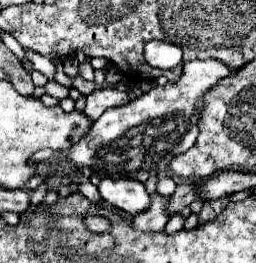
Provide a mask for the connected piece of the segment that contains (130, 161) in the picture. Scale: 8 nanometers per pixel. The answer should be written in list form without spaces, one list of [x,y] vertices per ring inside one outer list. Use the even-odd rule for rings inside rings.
[[[218,60],[184,62],[182,78],[178,84],[168,82],[166,86],[154,86],[150,92],[120,108],[108,108],[92,124],[90,132],[80,142],[72,144],[66,152],[40,150],[32,162],[58,156],[74,160],[86,178],[98,174],[100,178],[136,178],[146,182],[150,176],[162,174],[172,158],[194,146],[198,138],[196,118],[200,116],[204,94],[222,78],[232,74],[234,70]]]

